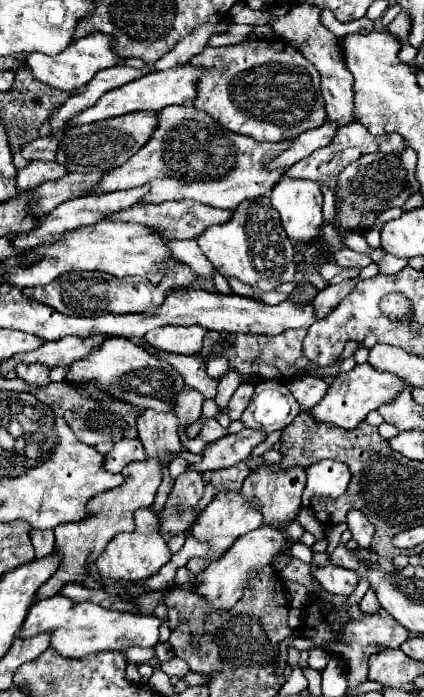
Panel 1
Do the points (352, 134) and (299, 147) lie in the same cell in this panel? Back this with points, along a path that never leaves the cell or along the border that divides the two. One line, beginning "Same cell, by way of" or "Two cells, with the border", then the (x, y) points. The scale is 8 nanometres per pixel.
Two cells, with the border (287, 169), (291, 168), (296, 162), (310, 156), (318, 148), (327, 146), (334, 139), (339, 127)

